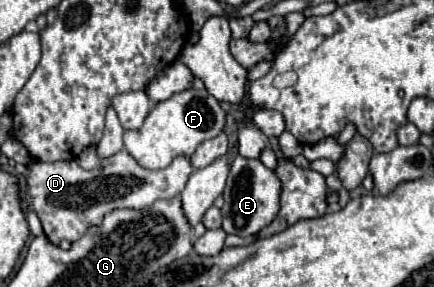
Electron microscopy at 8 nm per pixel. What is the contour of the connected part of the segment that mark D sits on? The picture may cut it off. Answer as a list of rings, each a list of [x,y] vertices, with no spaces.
[[[120,151],[92,171],[84,171],[74,159],[56,163],[34,163],[30,165],[28,187],[30,187],[30,207],[38,213],[44,233],[52,243],[62,239],[76,241],[88,229],[88,225],[98,225],[102,217],[118,207],[144,209],[156,199],[170,199],[184,191],[186,181],[192,173],[190,157],[178,155],[166,169],[152,171],[142,167],[128,151]]]

